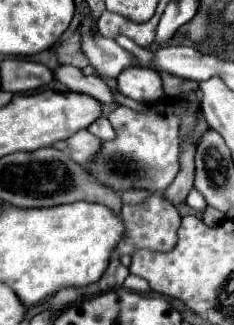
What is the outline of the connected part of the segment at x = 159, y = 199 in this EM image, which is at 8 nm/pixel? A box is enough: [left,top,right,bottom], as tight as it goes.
[118,194,180,254]

